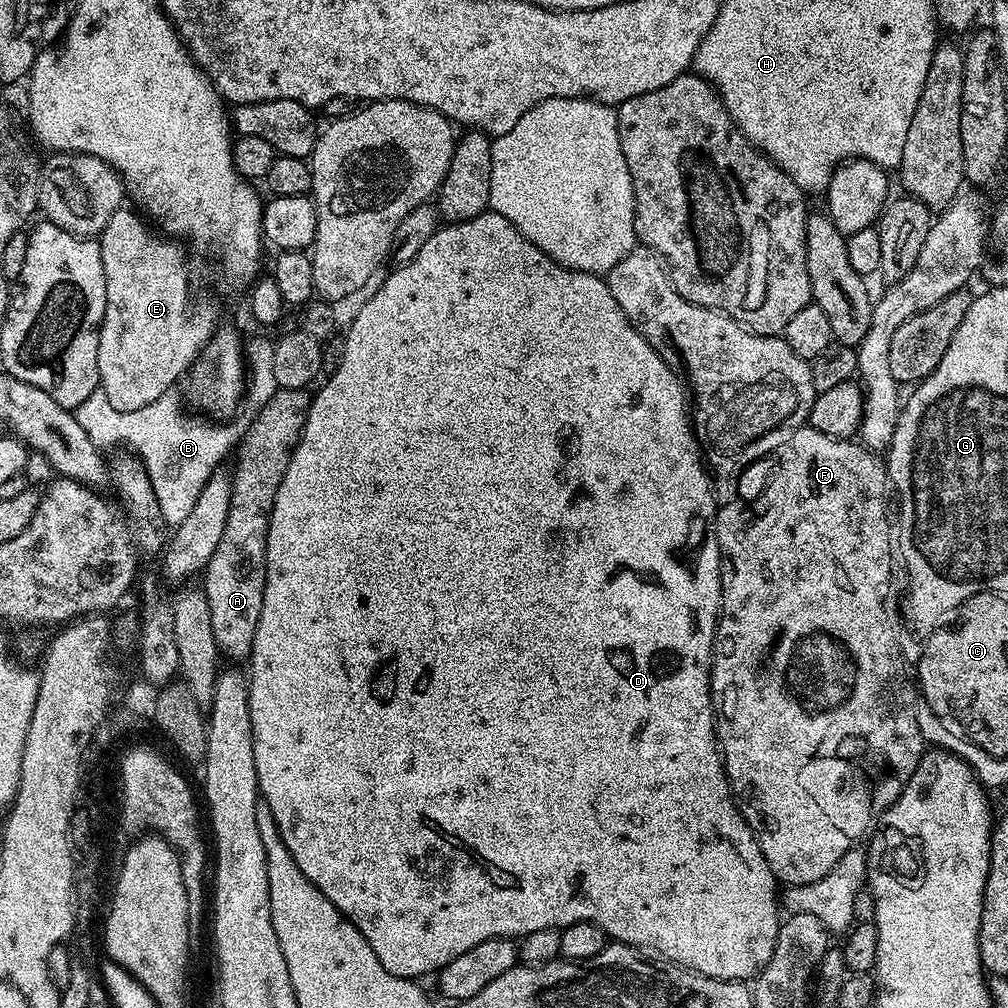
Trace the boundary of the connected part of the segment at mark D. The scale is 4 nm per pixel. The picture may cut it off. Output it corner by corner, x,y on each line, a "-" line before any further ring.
489,210
489,211
486,211
486,212
483,212
483,213
482,213
482,215
480,215
480,216
475,216
475,217
474,217
474,218
470,218
470,219
469,219
469,220
464,220
464,221
463,221
463,222
461,222
461,224
448,224
448,225
447,225
447,226
440,226
440,227
437,227
437,229
436,229
436,233
434,233
434,235
433,235
433,236
432,236
432,237
431,237
431,238
430,238
430,242
426,242
426,246
422,246
422,250
418,250
418,254
414,254
414,258
410,258
410,262
406,262
406,263
405,263
405,264
401,264
401,265
399,265
399,266
396,266
396,267
393,267
393,268
392,268
392,269
391,269
391,270
392,270
392,271
393,271
393,272
392,272
392,273
390,273
390,274
389,274
389,276
388,276
388,277
386,277
386,278
385,278
385,280
384,280
384,281
382,281
382,282
381,282
381,284
380,284
380,289
378,289
378,290
377,290
377,292
376,292
376,293
374,293
374,294
373,294
373,296
372,296
372,297
370,297
370,298
369,298
369,300
368,300
368,301
366,301
366,302
365,302
365,304
364,304
364,305
362,305
362,306
361,306
361,308
360,308
360,309
358,309
358,310
357,310
357,312
356,312
356,317
354,317
354,318
353,318
353,320
352,320
352,325
350,325
350,326
349,326
349,328
348,328
348,333
346,333
346,334
344,334
344,333
343,333
343,336
342,336
342,339
343,339
343,341
344,341
344,349
343,349
343,350
342,350
342,362
338,362
338,370
334,370
334,374
333,374
333,375
332,375
332,376
329,376
329,377
327,377
327,379
325,379
325,380
324,380
324,381
323,381
323,382
324,382
324,383
325,383
325,384
324,384
324,385
322,385
322,386
321,386
321,388
320,388
320,389
318,389
318,390
317,390
317,389
315,389
315,392
314,392
314,395
313,395
313,397
312,397
312,405
311,405
311,406
310,406
310,414
309,414
309,415
308,415
308,417
307,417
307,418
306,418
306,426
305,426
305,427
304,427
304,429
303,429
303,430
302,430
302,434
301,434
301,435
300,435
300,441
299,441
299,442
297,442
297,443
296,443
296,448
295,448
295,450
293,450
293,452
292,452
292,457
291,457
291,458
290,458
290,466
286,466
286,474
285,474
285,475
284,475
284,477
283,477
283,478
282,478
282,482
281,482
281,483
280,483
280,485
279,485
279,486
278,486
278,494
277,494
277,495
276,495
276,497
275,497
275,498
274,498
274,510
273,510
273,511
272,511
272,515
271,515
271,516
269,516
269,517
268,517
268,541
267,541
267,542
266,542
266,586
265,586
265,587
264,587
264,597
263,597
263,598
262,598
262,618
258,618
258,630
257,630
257,631
256,631
256,633
255,633
255,634
254,634
254,642
253,642
253,643
252,643
252,655
251,655
251,657
250,657
250,665
251,665
251,664
252,664
252,672
251,672
251,671
250,671
250,675
249,675
249,676
248,676
248,705
249,705
249,706
250,706
250,718
251,718
251,719
252,719
252,741
253,741
253,742
254,742
254,766
255,766
255,767
256,767
256,777
257,777
257,778
258,778
258,782
259,782
259,783
260,783
260,791
259,791
259,795
260,795
260,796
261,796
261,797
262,797
262,800
263,800
263,803
265,803
265,804
268,804
268,805
269,805
269,806
270,806
270,814
274,814
274,822
275,822
275,823
276,823
276,825
277,825
277,826
278,826
278,830
279,830
279,831
280,831
280,836
281,836
281,838
283,838
283,839
284,839
284,841
285,841
285,842
286,842
286,846
287,846
287,847
288,847
288,849
289,849
289,850
290,850
290,854
291,854
291,855
292,855
292,857
293,857
293,858
294,858
294,862
298,862
298,868
299,868
299,869
300,869
300,870
302,870
302,872
303,872
303,873
304,873
304,874
306,874
306,876
307,876
307,877
308,877
308,878
310,878
310,880
311,880
311,881
312,881
312,882
314,882
314,886
315,886
315,887
316,887
316,888
317,888
317,889
318,889
318,890
322,890
322,894
323,894
323,895
324,895
324,896
325,896
325,897
326,897
326,898
327,898
327,899
328,899
328,900
329,900
329,901
330,901
330,902
334,902
334,906
335,906
335,907
336,907
336,909
337,909
337,910
339,910
339,912
340,912
340,914
341,914
341,916
343,916
343,917
345,917
345,918
347,918
347,919
349,919
349,920
351,920
351,921
352,921
352,925
354,925
354,926
355,926
355,928
357,928
357,929
358,929
358,931
359,931
359,932
360,932
360,933
361,933
361,934
363,934
363,935
364,935
364,937
365,937
365,938
366,938
366,942
370,942
370,950
374,950
374,954
378,954
378,962
382,962
382,966
386,966
386,970
390,970
390,974
394,974
394,975
395,975
395,976
402,976
402,977
405,977
405,978
421,978
421,977
420,977
420,976
424,976
424,975
426,975
426,974
427,974
427,972
432,972
432,973
431,973
431,974
436,974
436,973
439,973
439,971
440,971
440,969
442,969
442,968
444,968
444,967
446,967
446,965
447,965
447,963
448,963
448,962
450,962
450,961
451,961
451,960
452,960
452,959
454,959
454,958
458,958
458,956
459,956
459,955
462,955
462,954
465,954
465,953
466,953
466,950
474,950
474,946
478,946
478,942
486,942
486,941
487,941
487,940
489,940
489,939
490,939
490,938
498,938
498,937
499,937
499,936
502,936
502,937
505,937
505,938
523,938
523,937
526,937
526,936
528,936
528,935
530,935
530,934
531,934
531,933
532,933
532,932
534,932
534,931
540,931
540,930
546,930
546,929
547,929
547,928
557,928
557,929
562,929
562,928
565,928
565,927
566,927
566,926
570,926
570,925
571,925
571,924
577,924
577,923
578,923
578,922
590,922
590,923
591,923
591,924
596,924
596,925
598,925
598,926
599,926
599,927
600,927
600,929
601,929
601,930
603,930
603,931
604,931
604,934
605,934
605,937
608,937
608,938
611,938
611,939
612,939
612,940
613,940
613,941
616,941
616,942
619,942
619,943
622,943
622,944
631,944
631,945
632,945
632,947
634,947
634,948
638,948
638,949
641,949
641,950
647,950
647,951
648,951
648,952
649,952
649,953
652,953
652,954
655,954
655,955
656,955
656,956
657,956
657,957
660,957
660,958
663,958
663,959
665,959
665,960
667,960
667,961
669,961
669,962
671,962
671,963
673,963
673,964
679,964
679,965
680,965
680,967
682,967
682,968
686,968
686,969
689,969
689,970
691,970
691,971
694,971
694,972
696,972
696,973
698,973
698,975
699,975
699,976
709,976
709,977
710,977
710,978
714,978
714,979
715,979
715,980
738,980
738,981
741,981
741,982
748,982
748,981
751,981
751,980
752,980
752,979
753,979
753,978
755,978
755,977
757,977
757,976
759,976
759,974
760,974
760,972
761,972
761,970
762,970
762,969
764,969
764,967
765,967
765,966
766,966
766,962
770,962
770,958
771,958
771,957
772,957
772,955
773,955
773,954
774,954
774,946
775,946
775,945
776,945
776,939
777,939
777,938
778,938
778,930
779,930
779,929
780,929
780,925
781,925
781,923
782,923
782,912
781,912
781,909
780,909
780,908
779,908
779,907
778,907
778,892
777,892
777,896
776,896
776,888
777,888
777,889
778,889
778,881
777,881
777,879
776,879
776,875
775,875
775,874
774,874
774,873
772,873
772,871
771,871
771,870
770,870
770,866
769,866
769,865
768,865
768,863
767,863
767,862
766,862
766,858
765,858
765,857
764,857
764,855
763,855
763,854
762,854
762,850
761,850
761,849
760,849
760,847
759,847
759,846
758,846
758,842
757,842
757,841
756,841
756,835
755,835
755,834
754,834
754,833
752,833
752,827
750,827
750,825
749,825
749,824
748,824
748,823
747,823
747,822
746,822
746,818
745,818
745,817
744,817
744,816
743,816
743,814
741,814
741,813
740,813
740,806
739,806
739,803
738,803
738,801
737,801
737,799
736,799
736,797
735,797
735,795
734,795
734,793
733,793
733,790
732,790
732,786
731,786
731,784
729,784
729,783
728,783
728,776
727,776
727,775
726,775
726,774
725,774
725,772
724,772
724,758
723,758
723,755
722,755
722,753
721,753
721,751
720,751
720,745
719,745
719,743
718,743
718,716
717,716
717,713
716,713
716,712
715,712
715,711
714,711
714,701
713,701
713,699
712,699
712,650
713,650
713,647
714,647
714,645
715,645
715,642
716,642
716,626
717,626
717,623
718,623
718,621
719,621
719,619
720,619
720,617
721,617
721,615
722,615
722,557
721,557
721,554
720,554
720,547
719,547
719,546
718,546
718,542
717,542
717,541
716,541
716,525
715,525
715,523
716,523
716,514
717,514
717,511
718,511
718,505
717,505
717,502
716,502
716,497
715,497
715,495
714,495
714,485
713,485
713,483
712,483
712,481
711,481
711,479
710,479
710,476
709,476
709,473
708,473
708,472
707,472
707,471
706,471
706,464
705,464
705,461
704,461
704,460
703,460
703,459
702,459
702,452
701,452
701,449
700,449
700,448
699,448
699,447
698,447
698,441
697,441
697,439
696,439
696,437
695,437
695,435
694,435
694,428
693,428
693,425
692,425
692,424
691,424
691,423
690,423
690,408
689,408
689,405
688,405
688,408
687,408
687,406
686,406
686,405
684,405
684,392
685,392
685,396
686,396
686,388
685,388
685,385
684,385
684,384
683,384
683,383
682,383
682,380
681,380
681,377
680,377
680,376
679,376
679,375
677,375
677,373
676,373
676,372
675,372
675,371
674,371
674,369
672,369
672,367
671,367
671,366
670,366
670,365
668,365
668,363
667,363
667,362
665,362
665,361
664,361
664,359
663,359
663,358
661,358
661,357
660,357
660,356
659,356
659,354
657,354
657,353
656,353
656,351
655,351
655,350
654,350
654,346
650,346
650,342
646,342
646,338
642,338
642,334
638,334
638,330
637,330
637,329
636,329
636,327
634,327
634,326
633,326
633,325
632,325
632,323
630,323
630,322
629,322
629,321
628,321
628,319
627,319
627,318
626,318
626,314
622,314
622,310
621,310
621,309
620,309
620,307
619,307
619,306
618,306
618,302
614,302
614,294
610,294
610,290
609,290
609,289
608,289
608,281
607,281
607,279
604,279
604,278
601,278
601,277
600,277
600,276
599,276
599,275
596,275
596,274
593,274
593,273
590,273
590,272
575,272
575,271
574,271
574,270
573,270
573,268
563,268
563,267
562,267
562,266
561,266
561,264
559,264
559,263
558,263
558,262
554,262
554,258
550,258
550,257
549,257
549,256
548,256
548,255
547,255
547,254
545,254
545,253
544,253
544,252
543,252
543,250
542,250
542,249
540,249
540,248
539,248
539,247
538,247
538,246
534,246
534,242
530,242
530,241
529,241
529,240
528,240
528,239
526,239
526,238
525,238
525,236
524,236
524,235
523,235
523,234
521,234
521,233
520,233
520,231
519,231
519,230
518,230
518,229
517,229
517,228
516,228
516,227
515,227
515,226
514,226
514,225
512,225
512,224
511,224
511,222
509,222
509,220
507,220
507,219
506,219
506,218
502,218
502,214
498,214
498,213
497,213
497,212
494,212
494,211
491,211
491,210

